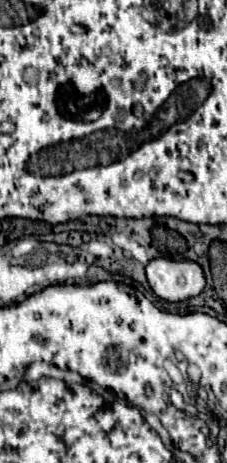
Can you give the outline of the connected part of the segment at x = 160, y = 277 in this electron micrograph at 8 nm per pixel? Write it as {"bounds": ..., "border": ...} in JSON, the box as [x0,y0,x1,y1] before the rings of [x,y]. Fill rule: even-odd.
{"bounds":[145,258,205,302],"border":[[[155,258],[147,264],[145,272],[153,292],[169,302],[193,298],[205,288],[203,268],[193,260]]]}

